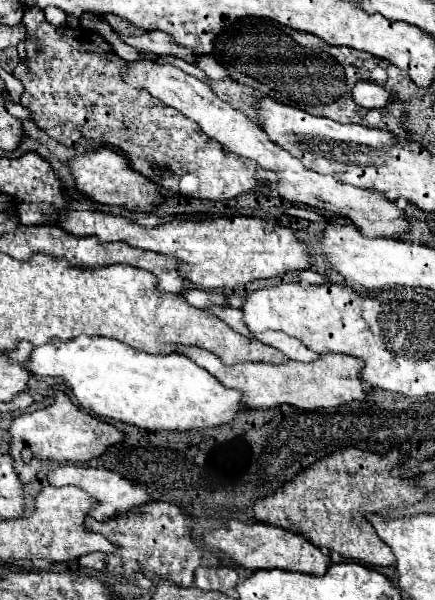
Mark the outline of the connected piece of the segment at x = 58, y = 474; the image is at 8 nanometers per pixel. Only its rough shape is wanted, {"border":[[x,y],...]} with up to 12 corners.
{"border":[[54,465],[46,483],[74,485],[96,503],[90,517],[104,521],[152,501],[108,469]]}

